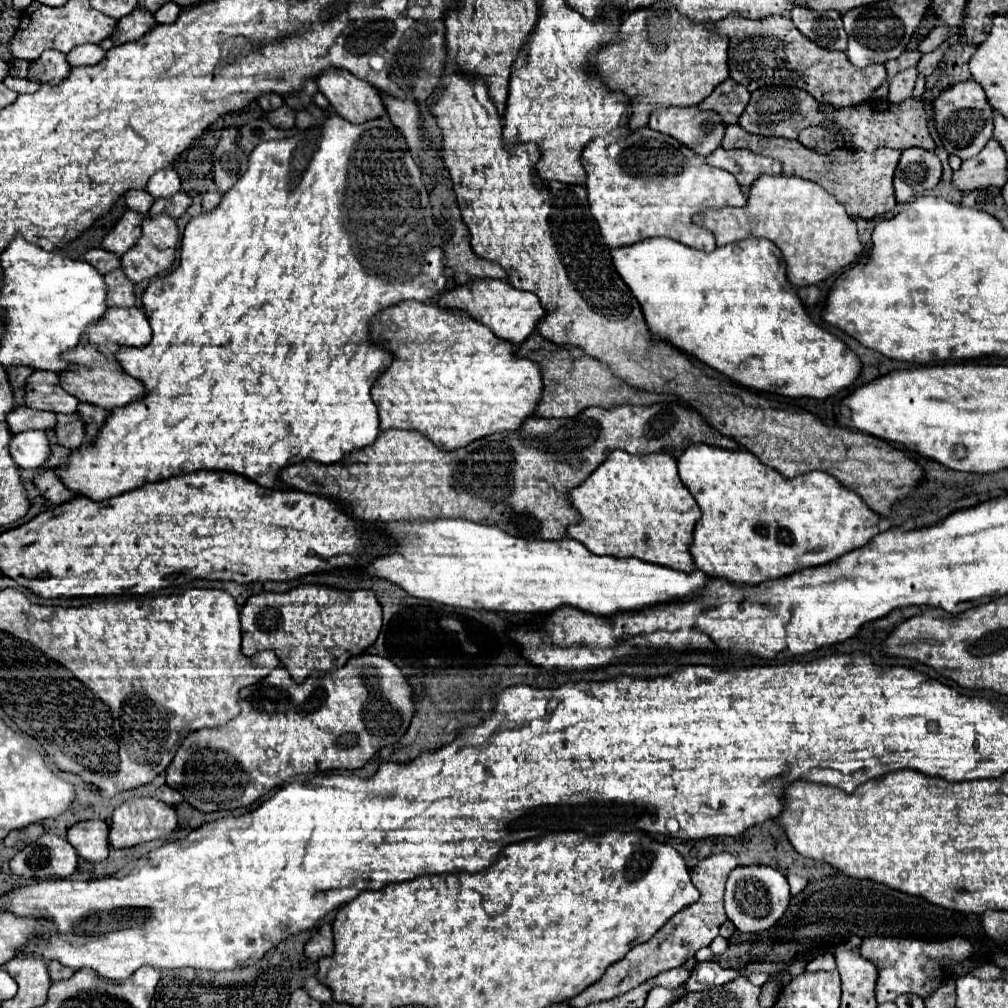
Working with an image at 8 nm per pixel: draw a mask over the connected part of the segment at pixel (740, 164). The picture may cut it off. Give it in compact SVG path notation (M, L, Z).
M716 148L706 158L706 162L732 172L736 176L736 180L740 184L744 184L744 188L750 188L754 184L754 180L762 174L782 174L782 164L778 160L766 158L766 156L756 156L754 152L736 150L736 148L734 150Z

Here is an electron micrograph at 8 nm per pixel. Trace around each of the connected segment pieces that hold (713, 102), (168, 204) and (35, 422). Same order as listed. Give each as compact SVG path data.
M728 78L718 84L718 88L704 102L700 102L700 108L722 114L726 124L738 124L738 118L744 112L748 100L750 92L742 84L736 84L732 78Z
M178 192L176 196L170 196L170 198L158 198L158 200L152 204L148 216L168 214L168 216L172 216L172 218L180 218L190 204L192 204L192 198L190 198L186 192Z
M20 406L20 408L16 408L16 412L8 414L6 422L14 434L26 432L26 430L44 430L46 432L46 430L56 428L56 414Z

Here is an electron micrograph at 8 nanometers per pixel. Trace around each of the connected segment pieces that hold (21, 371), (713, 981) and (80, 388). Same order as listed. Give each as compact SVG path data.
M12 366L12 368L6 368L6 372L8 372L8 380L10 380L12 388L24 388L24 386L26 386L26 378L28 378L34 370Z
M698 962L696 968L692 970L690 978L686 980L686 990L688 992L700 992L710 986L726 984L728 980L734 980L740 975L737 969L722 968L716 962Z
M108 308L104 318L96 326L88 328L82 342L74 350L64 354L64 358L72 364L72 368L60 374L60 384L80 402L100 406L104 410L114 410L130 402L142 400L146 396L144 384L124 372L120 362L116 360L116 352L124 346L146 346L148 342L150 342L150 324L142 310Z

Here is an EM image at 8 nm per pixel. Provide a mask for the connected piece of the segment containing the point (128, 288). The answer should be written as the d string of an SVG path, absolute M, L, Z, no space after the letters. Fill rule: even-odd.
M122 268L108 272L106 284L108 284L108 304L110 306L134 306L136 302L134 284L126 278Z

